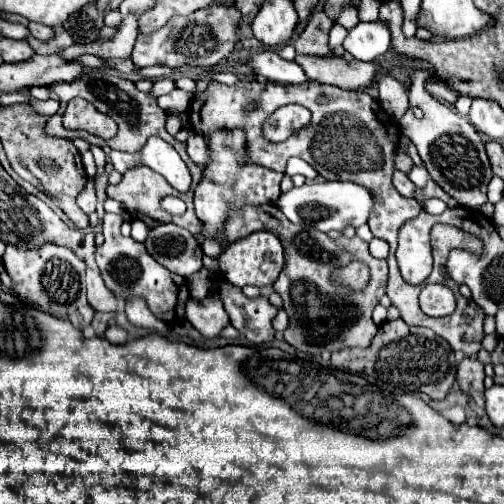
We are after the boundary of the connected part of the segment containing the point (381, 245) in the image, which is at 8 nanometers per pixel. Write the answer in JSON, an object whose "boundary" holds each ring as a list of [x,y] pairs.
{"boundary":[[[372,238],[372,242],[370,242],[370,254],[378,256],[378,258],[386,258],[388,256],[388,244],[386,244],[386,240]]]}

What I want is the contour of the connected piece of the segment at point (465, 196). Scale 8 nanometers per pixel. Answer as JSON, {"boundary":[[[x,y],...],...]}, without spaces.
{"boundary":[[[426,68],[414,70],[412,88],[408,92],[410,106],[418,106],[424,112],[424,116],[416,118],[410,112],[404,114],[400,120],[402,134],[408,136],[418,148],[418,154],[424,160],[432,180],[438,182],[458,204],[478,210],[486,202],[486,186],[492,178],[492,168],[486,156],[484,142],[476,132],[476,128],[466,118],[462,118],[450,106],[434,100],[428,92],[424,92],[422,82],[426,82],[432,76],[433,72]]]}

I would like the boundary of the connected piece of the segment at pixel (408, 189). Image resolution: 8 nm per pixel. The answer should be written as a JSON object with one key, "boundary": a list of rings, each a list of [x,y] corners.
{"boundary":[[[396,170],[394,172],[394,186],[396,186],[396,190],[402,194],[402,196],[406,196],[406,198],[412,198],[414,196],[414,184],[412,184],[412,180],[404,174],[404,172],[400,172],[400,170]]]}

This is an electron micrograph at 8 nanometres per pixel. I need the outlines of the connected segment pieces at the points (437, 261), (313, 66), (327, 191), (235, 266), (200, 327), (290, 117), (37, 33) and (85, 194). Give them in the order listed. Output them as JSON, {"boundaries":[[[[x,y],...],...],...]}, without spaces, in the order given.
{"boundaries":[[[[436,224],[436,230],[432,230],[432,254],[434,254],[434,270],[428,276],[428,282],[448,282],[448,274],[446,274],[446,256],[448,252],[454,248],[468,250],[474,254],[481,255],[484,252],[484,244],[482,238],[470,234],[470,232],[462,232],[462,228],[454,228],[454,226],[444,226],[444,224]]],[[[296,56],[296,64],[302,66],[308,80],[334,84],[344,90],[368,88],[376,76],[374,62],[346,62],[338,56]]],[[[326,180],[326,182],[316,182],[310,186],[304,184],[302,188],[292,188],[290,192],[278,198],[276,206],[294,224],[308,224],[318,228],[320,232],[330,232],[330,230],[344,230],[346,226],[358,228],[366,224],[370,212],[374,210],[374,198],[372,198],[372,192],[360,184]]],[[[256,232],[256,234],[250,234],[246,238],[232,242],[226,248],[226,252],[218,258],[218,262],[220,262],[220,270],[226,276],[226,280],[230,280],[238,288],[248,286],[248,284],[260,286],[260,288],[272,286],[284,266],[284,248],[272,232]]],[[[206,296],[202,300],[190,298],[186,302],[186,318],[204,338],[218,338],[220,332],[230,324],[230,316],[226,316],[218,296]]],[[[282,106],[278,108],[262,126],[264,136],[270,142],[282,142],[288,136],[292,136],[294,132],[298,132],[300,128],[304,128],[306,124],[310,124],[310,110],[306,110],[304,106]]],[[[30,22],[28,28],[30,28],[30,34],[32,34],[36,40],[46,42],[46,40],[52,40],[52,38],[54,38],[54,30],[52,30],[50,26]]],[[[88,180],[84,190],[78,194],[78,206],[86,212],[92,214],[96,212],[96,194],[94,194],[94,180]]]]}

